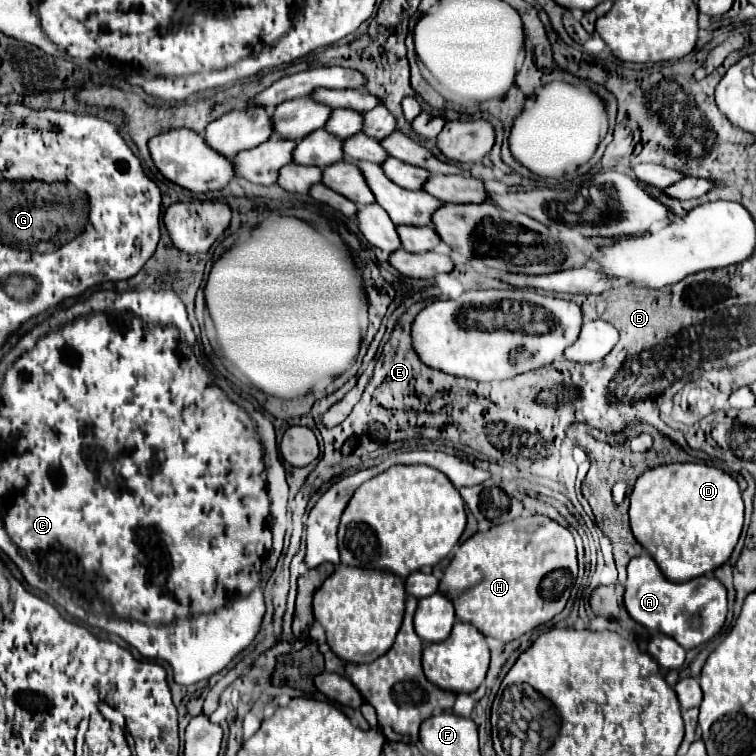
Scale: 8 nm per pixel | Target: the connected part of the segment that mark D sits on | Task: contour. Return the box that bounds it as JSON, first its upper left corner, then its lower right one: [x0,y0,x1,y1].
[630,463,744,583]

